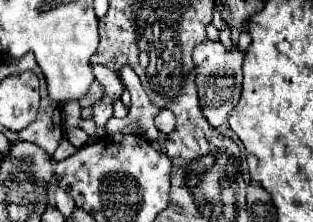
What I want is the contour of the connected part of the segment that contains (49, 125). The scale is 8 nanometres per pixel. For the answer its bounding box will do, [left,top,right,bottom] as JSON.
[19,89,63,155]

